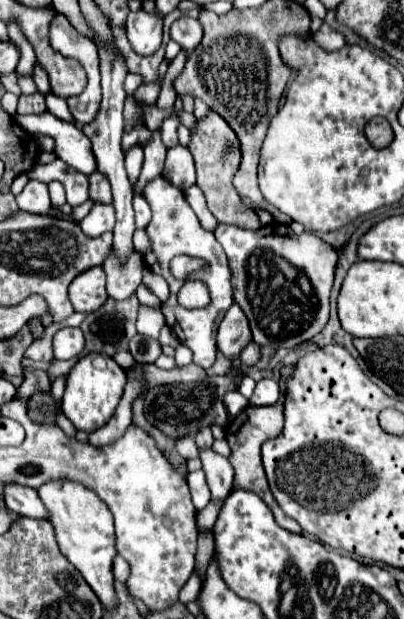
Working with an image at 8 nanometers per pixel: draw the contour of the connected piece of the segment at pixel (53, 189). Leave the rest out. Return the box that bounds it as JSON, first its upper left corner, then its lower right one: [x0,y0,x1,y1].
[48,181,66,205]

